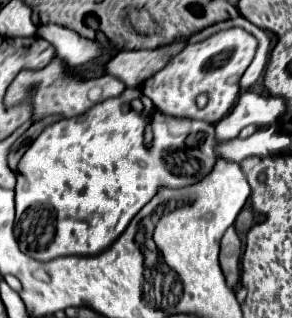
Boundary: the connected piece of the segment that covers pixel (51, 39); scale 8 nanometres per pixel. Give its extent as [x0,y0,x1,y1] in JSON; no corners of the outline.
[37,24,103,66]

